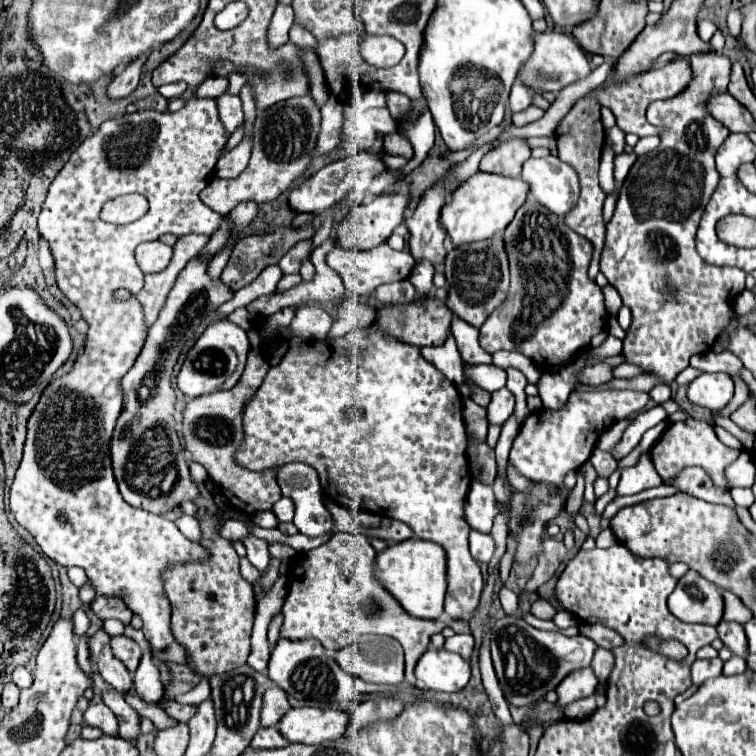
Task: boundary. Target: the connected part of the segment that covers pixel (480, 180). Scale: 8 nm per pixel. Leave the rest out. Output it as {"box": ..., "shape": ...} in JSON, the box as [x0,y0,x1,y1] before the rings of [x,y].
{"box":[440,171,530,245],"shape":[[[478,171],[450,195],[446,205],[442,207],[440,223],[452,237],[454,245],[462,245],[468,241],[488,239],[498,231],[504,231],[508,223],[514,219],[516,211],[524,205],[530,187],[520,177],[504,177],[496,173],[482,173]]]}

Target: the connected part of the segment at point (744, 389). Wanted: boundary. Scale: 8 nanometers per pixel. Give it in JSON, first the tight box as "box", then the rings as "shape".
{"box":[716,377,748,417],"shape":[[[740,377],[732,378],[735,384],[735,393],[729,404],[722,410],[716,411],[716,414],[722,417],[729,417],[746,399],[748,398],[748,387]]]}

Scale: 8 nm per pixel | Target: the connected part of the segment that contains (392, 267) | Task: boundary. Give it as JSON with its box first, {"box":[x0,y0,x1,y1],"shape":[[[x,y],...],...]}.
{"box":[326,243,416,297],"shape":[[[382,243],[382,245],[368,249],[368,251],[352,251],[352,249],[338,247],[328,253],[326,263],[330,269],[334,269],[342,277],[348,293],[354,293],[360,297],[370,295],[382,283],[394,283],[394,281],[408,279],[414,265],[416,265],[414,257],[408,251],[394,251],[388,243]]]}

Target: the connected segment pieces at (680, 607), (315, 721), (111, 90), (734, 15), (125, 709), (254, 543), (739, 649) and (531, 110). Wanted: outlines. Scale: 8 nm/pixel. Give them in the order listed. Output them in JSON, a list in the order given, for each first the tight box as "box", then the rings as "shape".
[{"box":[668,571,724,625],"shape":[[[688,571],[668,597],[668,609],[686,623],[718,625],[724,615],[724,597],[712,581],[706,581],[696,571]]]},{"box":[280,707,350,745],"shape":[[[318,707],[291,708],[280,719],[280,733],[290,743],[318,745],[322,741],[338,739],[344,735],[350,715],[340,709]]]},{"box":[108,57,146,99],"shape":[[[142,57],[140,61],[132,61],[132,65],[126,65],[124,69],[118,71],[118,75],[112,79],[112,83],[108,85],[108,97],[110,99],[122,99],[128,97],[140,81],[140,69],[144,65],[146,57]]]},{"box":[728,9,744,37],"shape":[[[740,9],[728,13],[728,29],[730,29],[730,33],[732,33],[734,37],[740,37],[740,25],[742,25],[742,19],[744,19],[744,15],[742,15]]]},{"box":[102,691,140,741],"shape":[[[110,691],[110,693],[104,693],[102,695],[102,701],[114,711],[114,715],[118,717],[118,723],[120,723],[120,737],[124,741],[136,741],[138,735],[140,735],[140,715],[116,693],[116,691]]]},{"box":[240,535,270,571],"shape":[[[246,535],[246,537],[242,537],[240,541],[242,541],[242,545],[246,547],[246,557],[248,557],[248,561],[250,561],[258,571],[262,571],[262,569],[268,565],[268,561],[270,561],[268,543],[266,543],[264,539],[254,537],[254,535]]]},{"box":[718,621,748,657],"shape":[[[722,621],[718,627],[718,635],[724,641],[724,645],[738,657],[748,655],[748,637],[744,633],[744,627],[740,623],[728,623]]]},{"box":[512,105,544,127],"shape":[[[532,105],[532,107],[528,107],[528,109],[520,111],[520,113],[514,113],[514,115],[512,115],[512,123],[518,125],[518,127],[522,127],[522,125],[528,125],[528,123],[540,119],[542,115],[544,115],[544,111],[538,109],[536,105]]]}]

